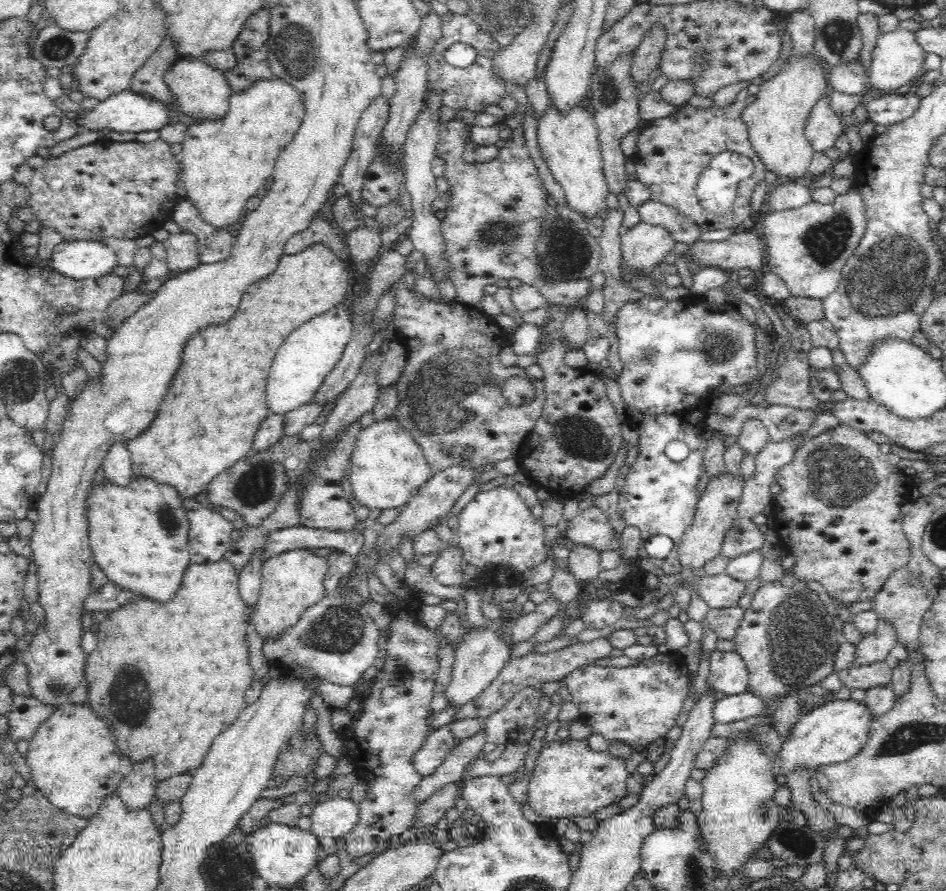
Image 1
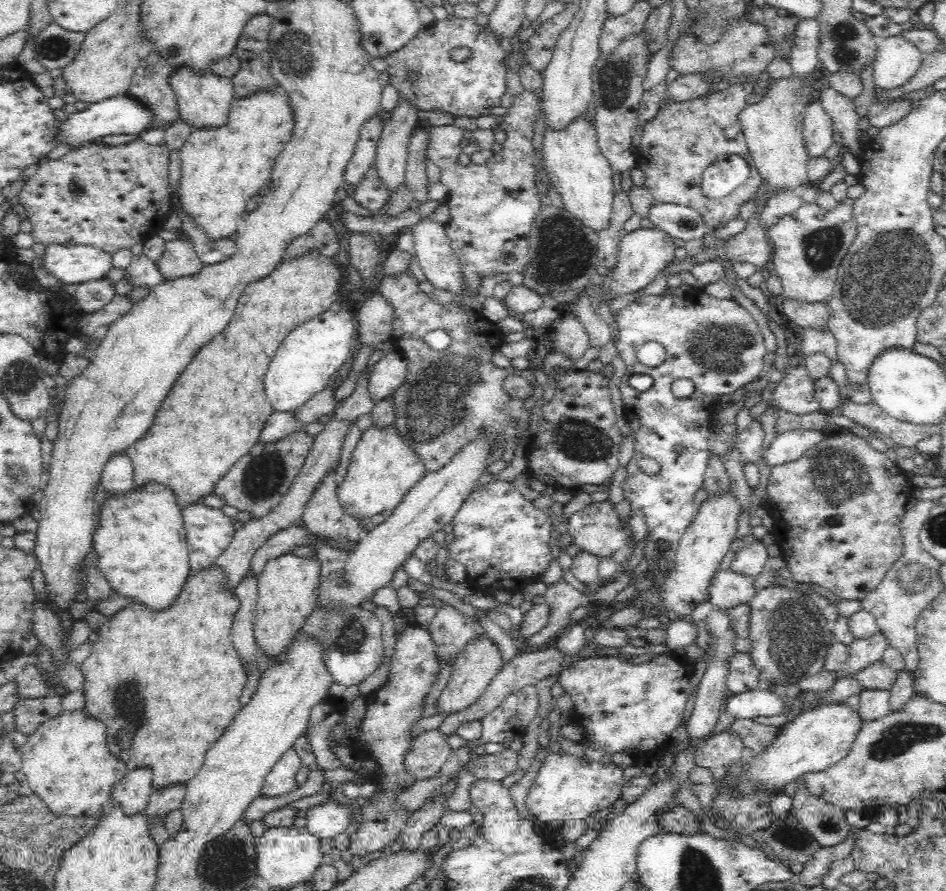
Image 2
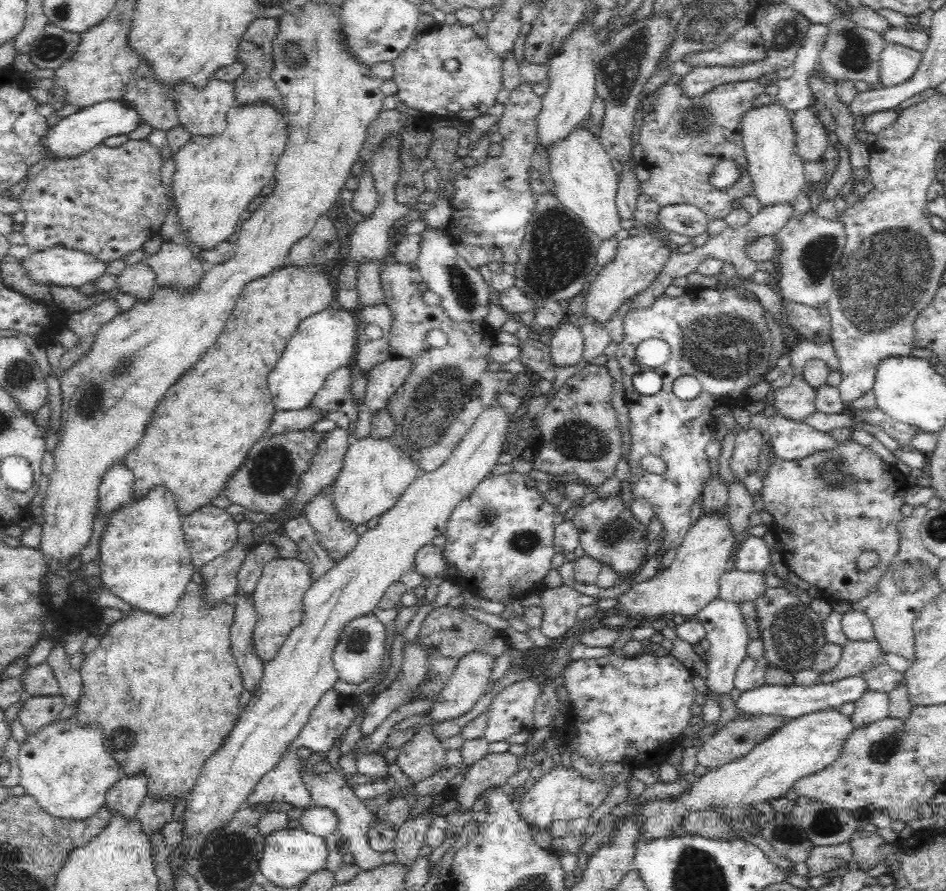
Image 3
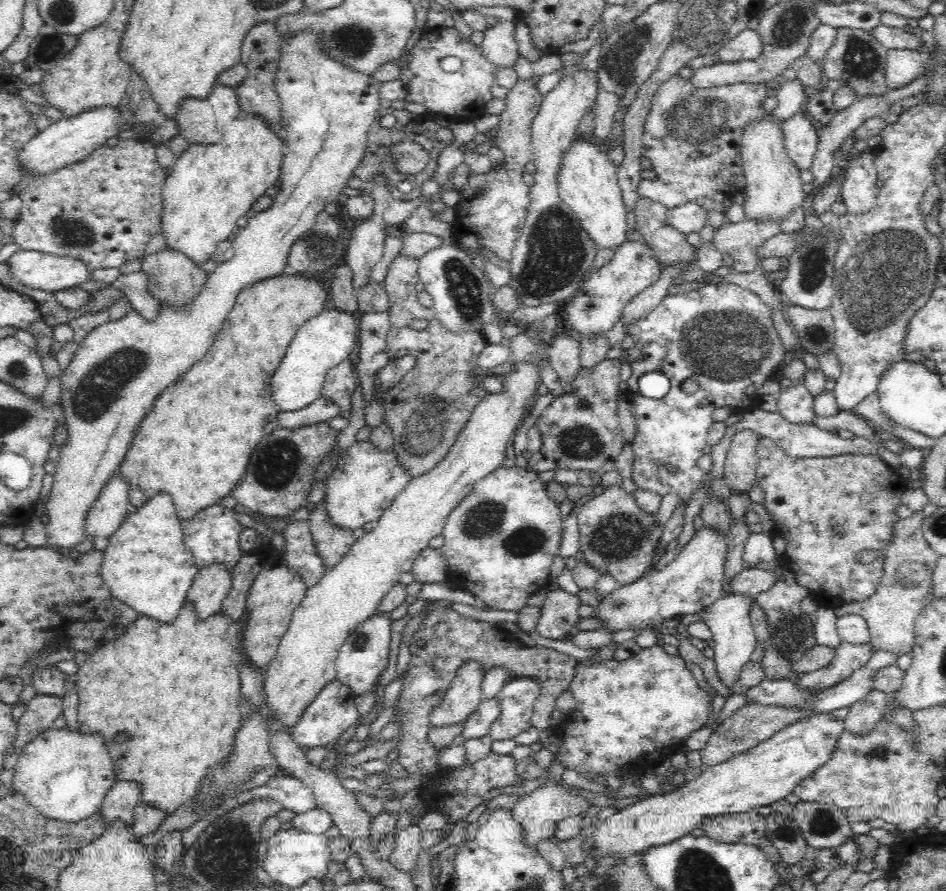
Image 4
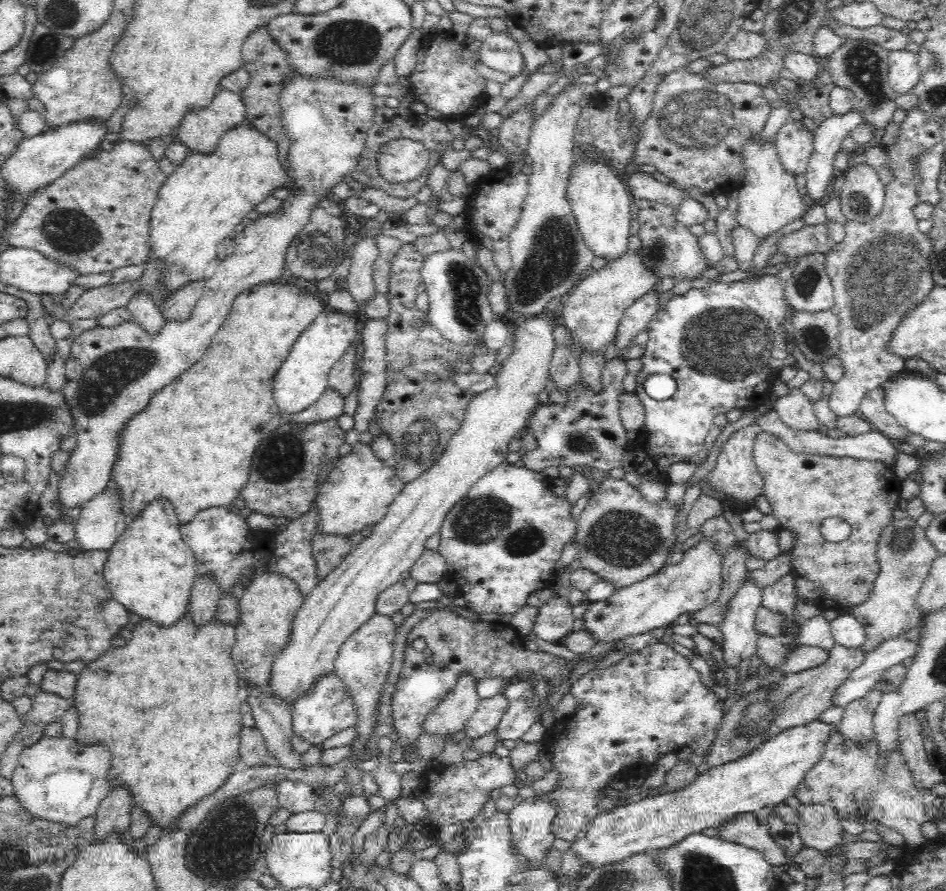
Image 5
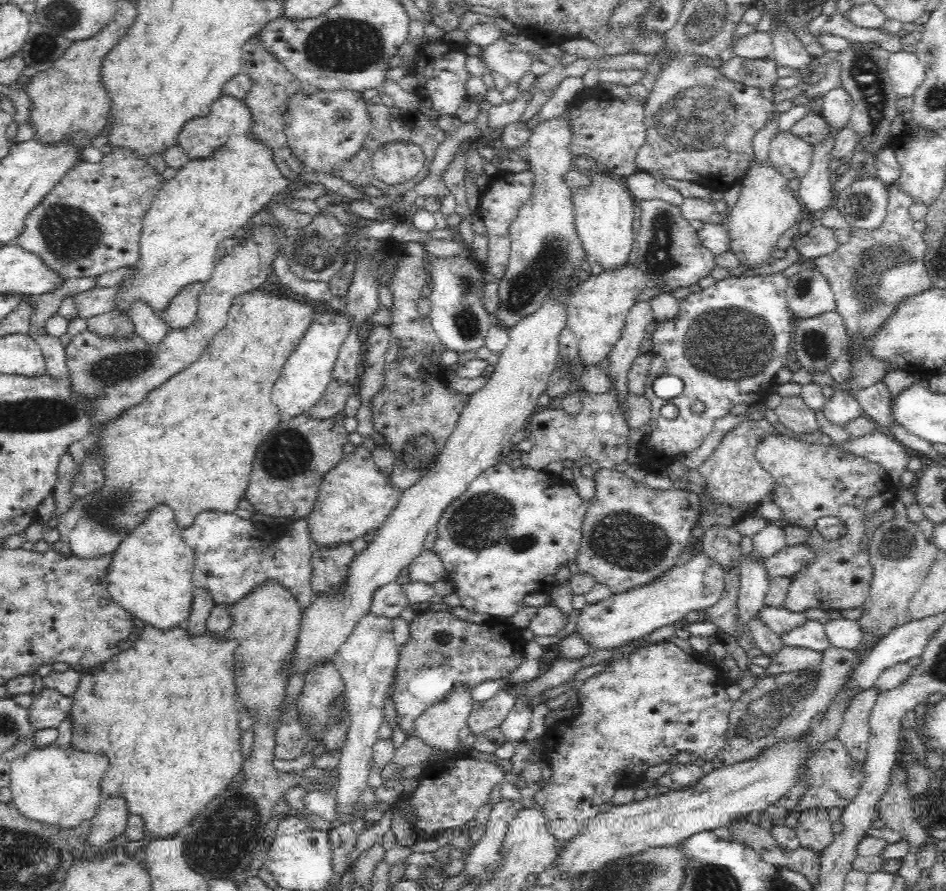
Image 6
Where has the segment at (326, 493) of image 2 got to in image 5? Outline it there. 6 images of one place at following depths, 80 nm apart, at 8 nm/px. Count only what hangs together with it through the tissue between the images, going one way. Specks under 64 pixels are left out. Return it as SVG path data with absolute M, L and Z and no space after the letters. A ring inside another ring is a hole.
M313 535L313 555L319 582L338 567L354 545L349 536Z

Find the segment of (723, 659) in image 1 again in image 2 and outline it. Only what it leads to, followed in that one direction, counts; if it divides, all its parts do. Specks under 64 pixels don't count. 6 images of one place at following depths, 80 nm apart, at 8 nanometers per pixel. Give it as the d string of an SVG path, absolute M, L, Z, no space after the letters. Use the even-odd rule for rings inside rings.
M734 652L726 664L726 687L734 694L760 688L758 667L754 667L748 653Z

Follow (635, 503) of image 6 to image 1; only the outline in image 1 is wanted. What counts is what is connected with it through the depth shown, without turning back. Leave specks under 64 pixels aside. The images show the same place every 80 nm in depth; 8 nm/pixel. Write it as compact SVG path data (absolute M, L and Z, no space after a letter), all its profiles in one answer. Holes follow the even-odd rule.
M592 506L579 510L574 518L567 522L567 538L575 544L605 550L612 548L614 530L608 524L606 514L599 507Z

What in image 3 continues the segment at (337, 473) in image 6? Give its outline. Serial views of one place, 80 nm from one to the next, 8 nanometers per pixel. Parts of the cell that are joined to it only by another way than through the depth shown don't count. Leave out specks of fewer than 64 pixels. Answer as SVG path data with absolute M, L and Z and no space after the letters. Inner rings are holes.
M371 434L352 441L347 448L341 472L331 488L335 510L347 522L356 525L381 516L398 502L406 488L422 472L417 464L399 450L393 437L374 438Z

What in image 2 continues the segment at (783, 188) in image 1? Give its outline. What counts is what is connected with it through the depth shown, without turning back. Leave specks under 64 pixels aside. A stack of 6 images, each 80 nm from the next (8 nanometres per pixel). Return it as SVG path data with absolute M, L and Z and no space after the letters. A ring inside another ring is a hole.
M802 188L791 190L782 190L774 192L772 198L767 200L759 217L759 224L763 229L774 224L778 218L784 214L792 214L792 211L798 210L804 204L801 198Z

